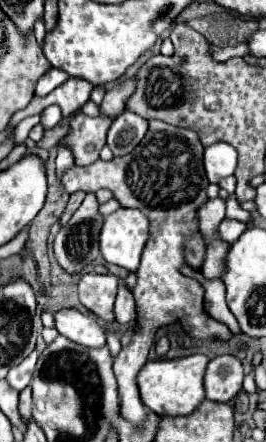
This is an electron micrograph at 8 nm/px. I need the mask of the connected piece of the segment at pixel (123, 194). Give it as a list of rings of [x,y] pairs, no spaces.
[[[149,120],[149,130],[147,130],[145,138],[139,142],[139,146],[131,154],[125,154],[121,158],[113,158],[113,160],[107,160],[107,162],[99,158],[99,160],[95,160],[89,166],[69,168],[63,174],[61,182],[63,182],[63,186],[65,186],[65,190],[69,194],[77,192],[77,190],[97,192],[99,188],[107,188],[107,190],[113,192],[113,196],[119,200],[121,206],[125,206],[125,208],[139,208],[141,212],[145,212],[145,216],[151,222],[151,228],[149,228],[151,234],[149,234],[147,246],[143,250],[141,266],[137,270],[137,284],[133,288],[133,294],[135,294],[135,300],[137,300],[137,314],[139,314],[137,322],[139,322],[139,330],[137,330],[133,342],[127,348],[123,348],[121,354],[113,362],[115,378],[117,378],[117,384],[119,384],[121,416],[127,422],[131,422],[135,426],[141,426],[147,420],[147,408],[143,406],[141,396],[139,396],[137,374],[141,372],[141,368],[147,362],[147,354],[151,350],[153,336],[155,336],[157,328],[161,328],[165,324],[171,324],[175,320],[181,320],[183,330],[189,332],[195,338],[211,338],[211,336],[215,336],[215,338],[221,338],[221,340],[229,340],[229,336],[231,336],[229,328],[223,322],[217,322],[215,318],[211,318],[203,310],[203,292],[205,290],[203,290],[201,282],[197,278],[187,278],[185,274],[181,274],[181,268],[187,266],[187,260],[185,260],[185,242],[199,232],[199,216],[197,216],[197,212],[209,200],[207,198],[209,180],[207,180],[205,168],[203,168],[203,144],[201,144],[199,136],[193,130],[177,128],[177,126],[165,124],[161,120]]]

